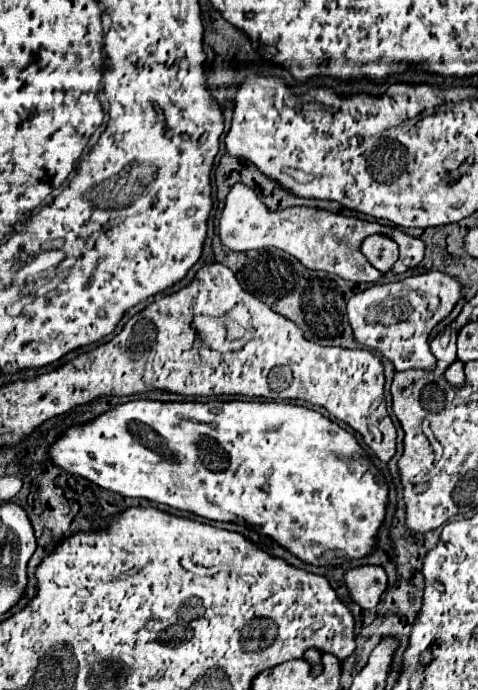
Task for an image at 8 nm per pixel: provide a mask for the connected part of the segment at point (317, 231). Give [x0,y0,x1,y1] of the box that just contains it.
[220,184,424,284]

